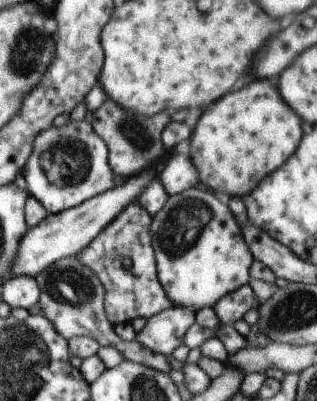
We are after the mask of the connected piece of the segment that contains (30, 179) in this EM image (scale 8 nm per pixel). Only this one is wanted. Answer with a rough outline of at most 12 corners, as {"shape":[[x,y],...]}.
{"shape":[[85,120],[37,134],[22,176],[49,214],[115,186]]}

